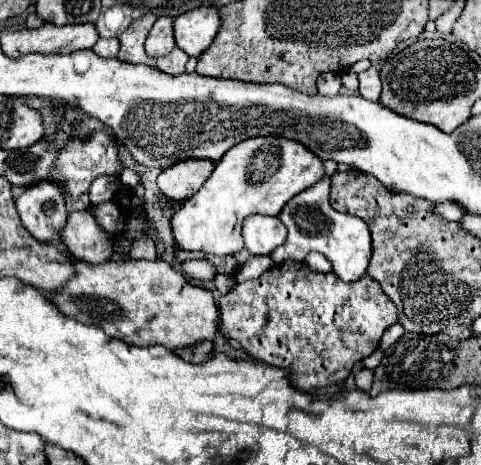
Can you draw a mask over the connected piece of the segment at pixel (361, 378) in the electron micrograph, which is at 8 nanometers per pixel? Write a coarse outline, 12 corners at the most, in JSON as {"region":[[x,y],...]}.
{"region":[[362,369],[354,375],[358,389],[370,391],[372,371]]}

